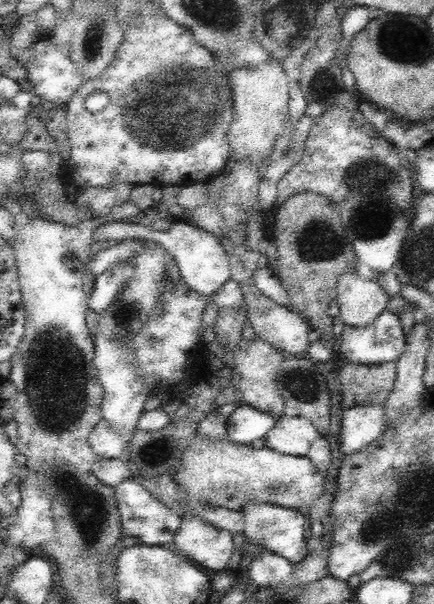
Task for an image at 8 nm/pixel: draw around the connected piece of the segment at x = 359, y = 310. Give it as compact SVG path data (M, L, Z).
M356 268L338 277L336 295L339 316L348 326L371 325L380 314L387 311L386 302L389 295L376 278L361 277Z

